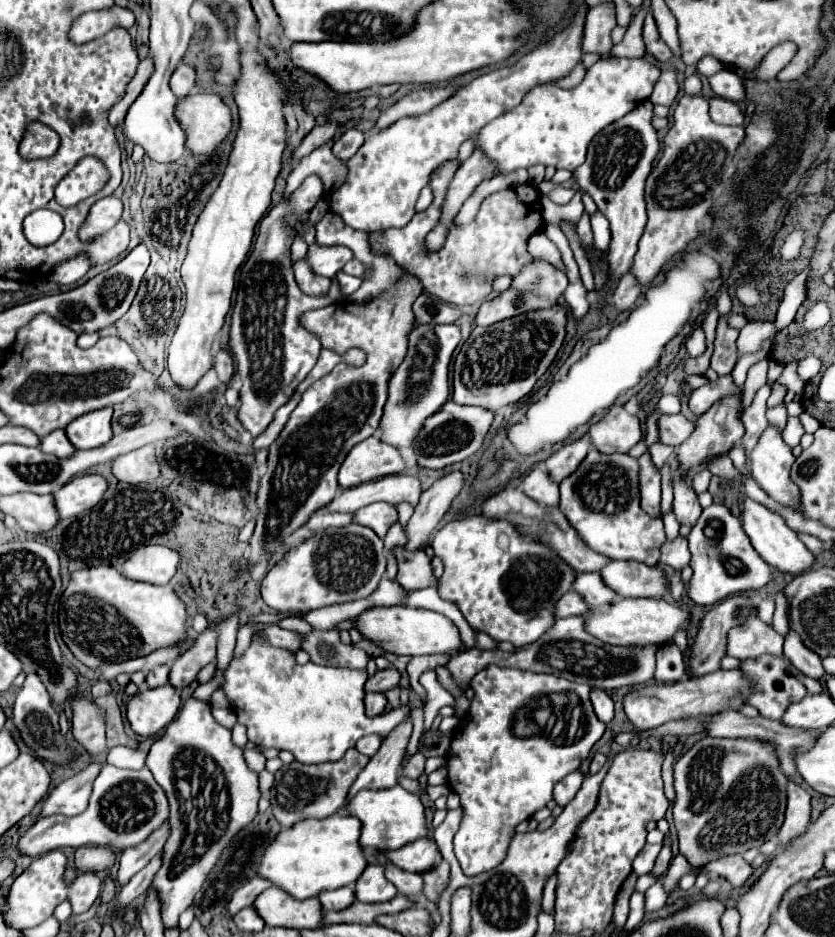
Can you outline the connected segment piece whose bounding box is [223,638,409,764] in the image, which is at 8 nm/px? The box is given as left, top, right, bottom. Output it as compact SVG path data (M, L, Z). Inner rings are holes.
M253 638L243 658L233 658L225 670L223 690L237 714L237 720L247 726L249 740L246 747L289 750L295 760L335 762L355 746L363 736L377 734L385 740L409 716L409 706L403 704L395 710L369 717L363 708L367 670L335 668L335 666L299 666L291 652L271 648L269 644Z

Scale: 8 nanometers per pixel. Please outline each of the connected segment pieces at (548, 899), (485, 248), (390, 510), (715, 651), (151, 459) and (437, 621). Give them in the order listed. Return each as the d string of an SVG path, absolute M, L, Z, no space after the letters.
M557 875L548 878L544 890L541 907L544 911L554 914L555 888L557 887Z
M457 160L441 164L433 174L429 186L435 190L435 204L431 204L425 212L417 212L411 222L403 228L389 228L383 232L369 234L371 252L387 254L395 264L403 264L401 268L411 270L421 282L427 294L437 296L439 300L455 306L475 304L485 300L493 292L493 276L517 276L523 266L533 262L533 256L527 252L529 238L543 228L541 216L541 194L539 190L525 182L515 188L501 190L483 200L477 218L467 226L451 226L447 234L447 242L439 252L427 254L423 248L423 240L431 228L437 226L441 216L439 208L445 198L445 190L455 170L459 168Z
M375 502L357 510L355 522L361 526L369 526L379 538L385 538L387 530L397 522L397 508L387 502Z
M735 594L727 600L721 600L701 622L701 630L697 634L697 640L695 640L695 646L691 648L689 652L689 660L691 660L691 670L695 676L703 676L703 674L709 674L709 672L715 672L721 668L721 658L727 656L727 632L739 624L743 624L747 618L755 616L757 610L751 602L749 596L745 594Z
M143 446L139 450L133 450L129 454L115 458L113 474L117 476L119 482L127 482L127 484L135 484L135 486L159 478L161 468L155 458L155 448Z
M389 606L389 608L371 608L365 610L355 626L365 634L365 638L369 638L371 642L375 642L377 646L381 646L385 652L393 652L393 654L405 654L405 656L423 656L423 654L449 654L455 656L459 654L459 650L463 648L463 640L459 636L457 626L431 610L419 610L419 608L409 608L409 606Z

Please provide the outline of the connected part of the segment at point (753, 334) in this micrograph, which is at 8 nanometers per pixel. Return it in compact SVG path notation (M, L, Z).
M747 322L745 330L741 328L741 336L737 338L739 354L757 352L761 344L771 336L775 324L773 322Z

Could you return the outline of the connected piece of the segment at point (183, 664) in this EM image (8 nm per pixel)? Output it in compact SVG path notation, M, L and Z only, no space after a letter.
M213 624L203 634L199 634L195 644L187 652L183 652L175 660L175 664L169 672L169 682L177 690L183 690L185 686L189 686L197 678L197 672L215 660L217 638L219 638L219 632L217 632L217 626Z

